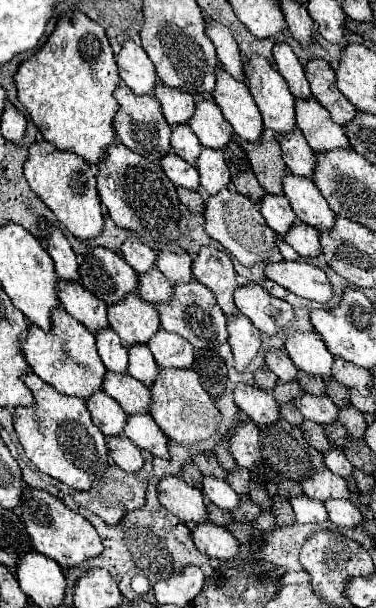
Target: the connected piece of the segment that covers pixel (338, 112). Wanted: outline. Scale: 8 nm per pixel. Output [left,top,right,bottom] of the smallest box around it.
[305,60,355,126]

